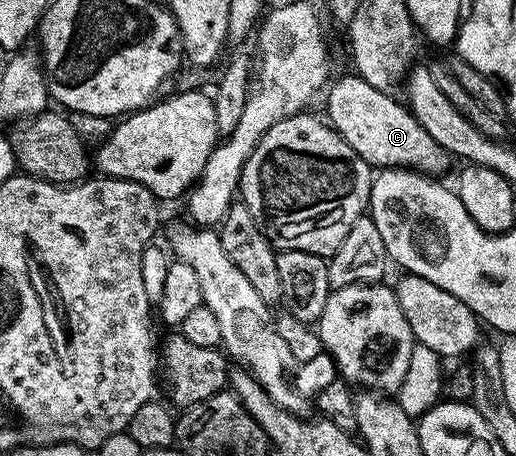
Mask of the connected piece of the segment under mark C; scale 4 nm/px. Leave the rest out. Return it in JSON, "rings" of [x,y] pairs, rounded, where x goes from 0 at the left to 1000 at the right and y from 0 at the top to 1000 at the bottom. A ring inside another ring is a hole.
{"rings":[[[676,162],[663,167],[647,186],[638,186],[632,211],[632,246],[636,270],[649,289],[661,294],[667,311],[698,338],[727,371],[742,368],[798,368],[806,377],[828,382],[857,382],[864,377],[876,357],[870,333],[843,311],[837,294],[806,268],[793,239],[752,202],[729,197],[713,180],[705,180],[700,167]]]}

